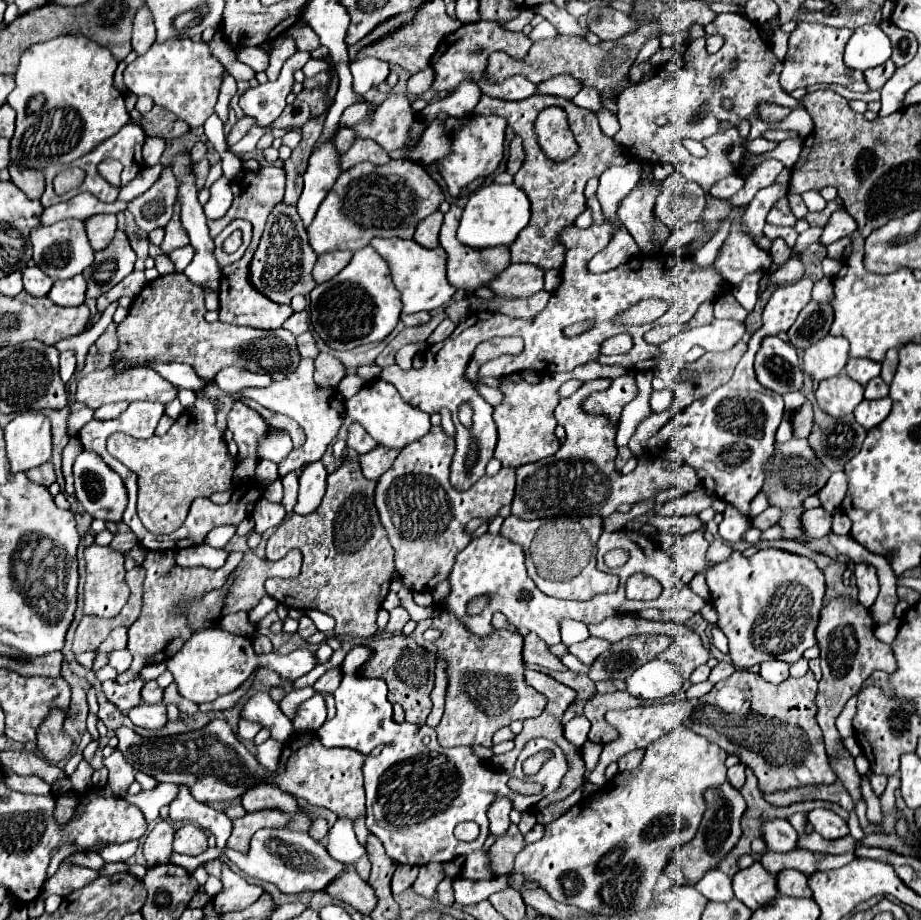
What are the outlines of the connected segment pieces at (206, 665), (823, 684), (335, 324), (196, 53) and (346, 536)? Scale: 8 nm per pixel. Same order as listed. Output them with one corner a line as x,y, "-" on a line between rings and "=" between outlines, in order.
203,629
191,635
185,645
165,663
167,669
175,675
179,693
195,703
205,703
241,687
249,679
249,675
257,667
265,667
267,661
269,655
255,655
249,637
237,637
223,629
=
833,597
829,599
819,615
819,623
815,629
817,645
821,649
821,671
823,677
819,681
819,691
817,691
817,723
823,731
825,739
825,749
829,757
839,757
839,751
843,749
841,737
835,731
835,719
843,705
859,693
863,681
873,673
873,671
887,671
893,673
897,669
893,651
887,643
881,643
873,635
875,623
869,613
869,609
861,607
859,603
853,603
849,597
=
371,245
355,251
341,273
311,291
311,323
317,335
337,351
383,341
399,323
401,309
401,293
391,281
389,267
=
175,37
167,39
165,43
153,43
147,53
139,55
123,71
125,85
131,93
149,95
155,105
161,105
167,111
175,113
189,125
189,129
201,127
213,113
223,75
225,67
211,53
209,45
203,41
195,43
189,37
=
345,459
337,471
327,477
327,493
321,505
309,515
291,515
285,523
277,527
277,531
267,539
267,559
279,561
287,555
289,549
299,549
303,555
301,575
293,579
277,579
271,577
265,581
265,591
277,603
283,603
293,609
317,609
335,619
335,631
339,637
353,635
353,637
373,637
379,629
375,625
377,611
381,609
389,585
391,573
395,571
393,563
393,547
389,543
387,531
379,521
379,513
375,507
375,483
365,479
361,473
359,459

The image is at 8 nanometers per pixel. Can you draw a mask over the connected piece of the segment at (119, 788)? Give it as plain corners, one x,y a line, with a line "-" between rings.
113,751
109,757
103,759
103,765
109,769
109,781
107,785
115,793
125,793
127,787
135,781
135,769
123,759
121,751

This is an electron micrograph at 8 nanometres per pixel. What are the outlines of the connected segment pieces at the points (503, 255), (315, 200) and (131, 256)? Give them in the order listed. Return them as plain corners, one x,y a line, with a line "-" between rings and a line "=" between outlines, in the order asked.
451,205
449,213
445,213
443,227
441,227
441,233
439,233
439,243
447,253
447,279
459,289
475,291
479,287
485,287
491,279
495,279
495,275
499,275
499,271
503,271
511,265
509,247
499,245
499,247
493,247
493,249
473,249
473,247
459,243
457,237
455,237
455,227
459,225
459,219
461,219
461,207
=
333,139
327,141
323,147
317,147
309,159
309,167
305,173
305,187
297,201
297,211
303,219
305,229
311,225
321,201
331,191
333,183
337,181
339,169
339,155
333,147
=
123,231
115,233
115,239
105,251
95,253
95,263
83,271
87,279
87,297
97,299
99,295
113,289
121,279
125,279
137,261
135,251

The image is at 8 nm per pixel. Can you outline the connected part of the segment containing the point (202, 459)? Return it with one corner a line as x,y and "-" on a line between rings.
202,397
188,410
190,417
179,417
171,433
151,439
135,439
114,433
107,439
107,450
137,475
137,515
151,533
173,533
183,525
195,497
209,497
217,491
231,491
235,461
231,459
223,435
217,429
215,407

